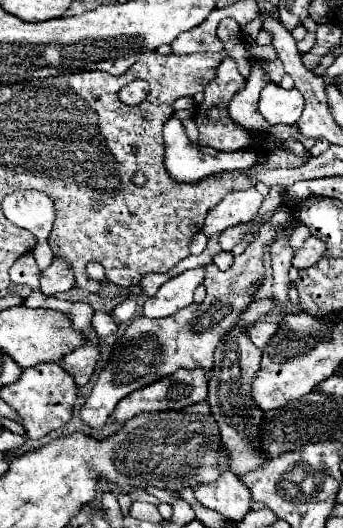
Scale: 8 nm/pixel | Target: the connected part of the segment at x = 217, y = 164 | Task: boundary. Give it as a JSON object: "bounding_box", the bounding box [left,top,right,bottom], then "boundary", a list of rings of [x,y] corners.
{"bounding_box":[163,116,257,182],"boundary":[[[173,116],[167,124],[165,124],[165,130],[163,130],[163,136],[165,136],[165,168],[169,172],[171,178],[175,178],[177,182],[199,182],[201,178],[205,178],[207,174],[217,174],[217,172],[225,172],[225,170],[245,170],[245,168],[251,168],[255,162],[257,162],[257,154],[247,154],[247,152],[217,152],[215,156],[207,156],[203,152],[199,152],[191,140],[187,138],[185,134],[185,128],[181,126],[181,122]]]}

